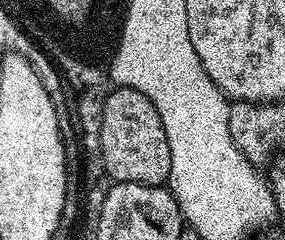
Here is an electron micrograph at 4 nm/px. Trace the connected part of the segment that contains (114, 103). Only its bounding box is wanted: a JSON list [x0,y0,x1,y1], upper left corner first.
[101,85,170,187]

